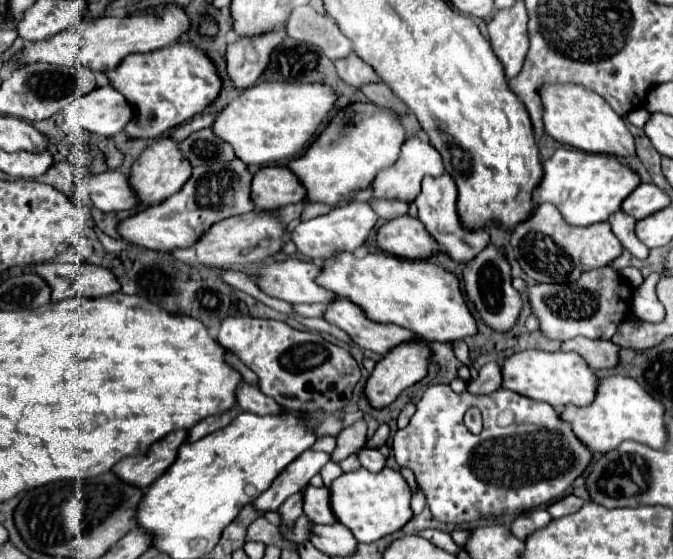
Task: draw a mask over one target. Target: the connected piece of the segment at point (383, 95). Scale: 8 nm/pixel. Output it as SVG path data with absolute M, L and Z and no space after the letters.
M383 80L365 84L359 90L367 96L367 100L371 100L371 102L375 102L379 106L385 106L385 108L393 108L401 118L407 114L407 106L395 98L395 94L389 90L389 86Z

